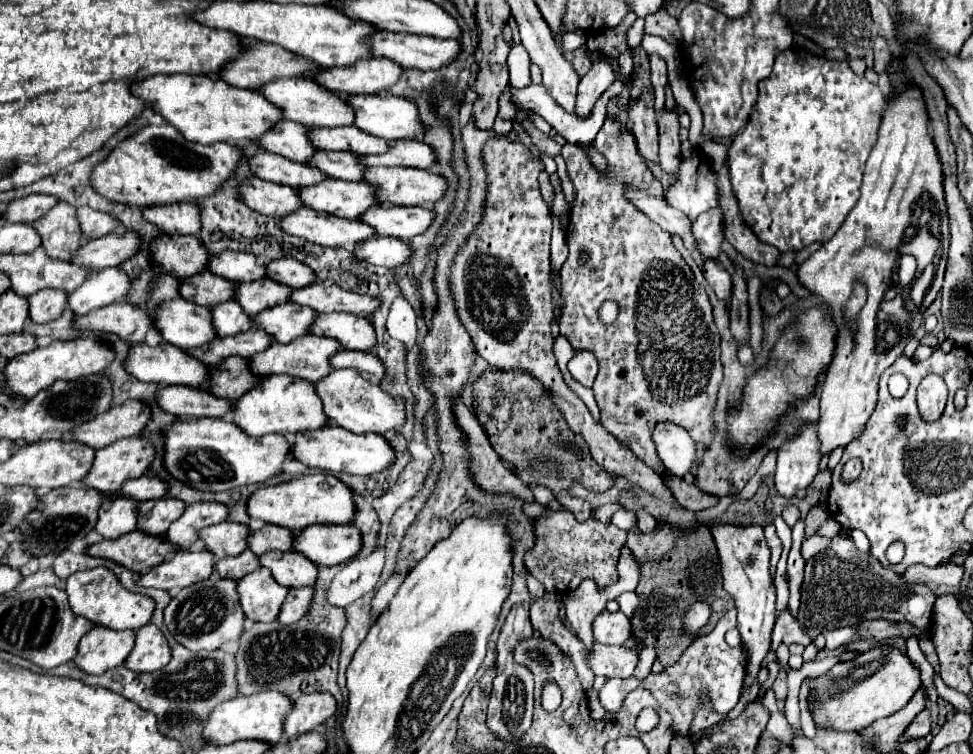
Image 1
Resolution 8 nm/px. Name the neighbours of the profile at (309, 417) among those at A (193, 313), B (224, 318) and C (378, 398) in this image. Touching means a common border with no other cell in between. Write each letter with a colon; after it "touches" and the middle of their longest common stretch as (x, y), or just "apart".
A: apart
B: apart
C: touches (321, 403)

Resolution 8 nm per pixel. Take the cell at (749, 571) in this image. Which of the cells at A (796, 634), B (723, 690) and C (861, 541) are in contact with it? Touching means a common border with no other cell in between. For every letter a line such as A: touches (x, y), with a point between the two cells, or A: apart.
A: touches (771, 633)
B: touches (745, 664)
C: apart

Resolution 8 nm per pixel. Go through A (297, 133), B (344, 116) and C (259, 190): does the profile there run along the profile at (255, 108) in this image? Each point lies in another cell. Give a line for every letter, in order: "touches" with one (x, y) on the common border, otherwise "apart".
A: touches (271, 128)
B: touches (272, 103)
C: apart

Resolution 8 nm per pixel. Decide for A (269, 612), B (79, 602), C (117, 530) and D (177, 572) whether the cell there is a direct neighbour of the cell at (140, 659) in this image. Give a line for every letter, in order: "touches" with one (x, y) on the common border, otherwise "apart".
A: apart
B: touches (142, 625)
C: apart
D: apart

